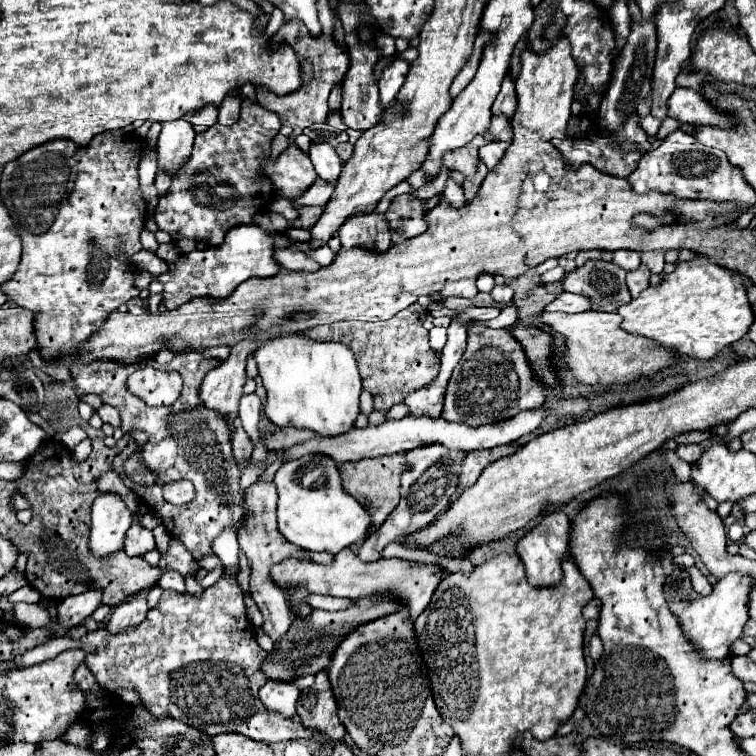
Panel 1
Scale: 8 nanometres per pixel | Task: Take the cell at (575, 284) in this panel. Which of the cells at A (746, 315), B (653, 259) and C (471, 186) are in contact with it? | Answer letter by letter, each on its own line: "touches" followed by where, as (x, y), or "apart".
A: touches (624, 304)
B: apart
C: apart

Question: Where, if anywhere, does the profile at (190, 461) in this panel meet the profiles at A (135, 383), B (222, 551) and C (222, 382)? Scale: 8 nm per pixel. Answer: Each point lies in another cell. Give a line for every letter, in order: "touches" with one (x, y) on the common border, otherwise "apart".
A: touches (145, 401)
B: touches (220, 534)
C: touches (212, 408)

